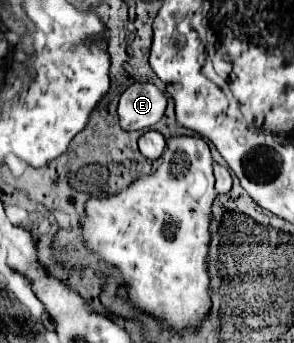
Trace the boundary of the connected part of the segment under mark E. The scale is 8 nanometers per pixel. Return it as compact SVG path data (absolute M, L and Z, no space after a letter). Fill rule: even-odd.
M131 84L119 98L117 114L123 130L149 130L165 112L167 98L155 84Z

